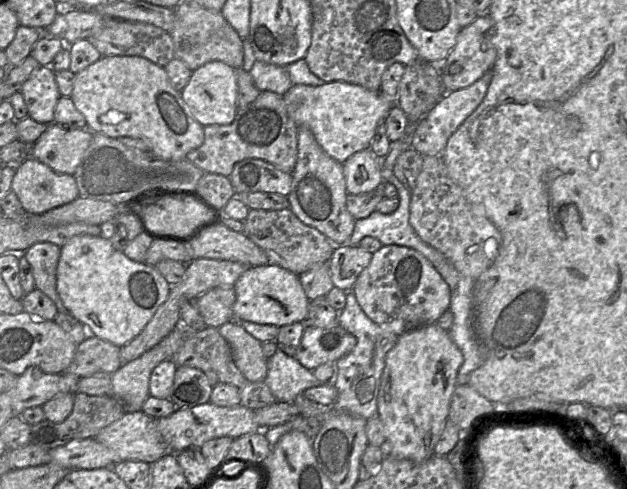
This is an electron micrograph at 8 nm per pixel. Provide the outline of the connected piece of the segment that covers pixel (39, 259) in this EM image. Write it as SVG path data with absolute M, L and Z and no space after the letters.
M37 242L23 254L31 267L35 287L54 302L58 312L68 313L56 290L56 271L61 247L49 242Z

